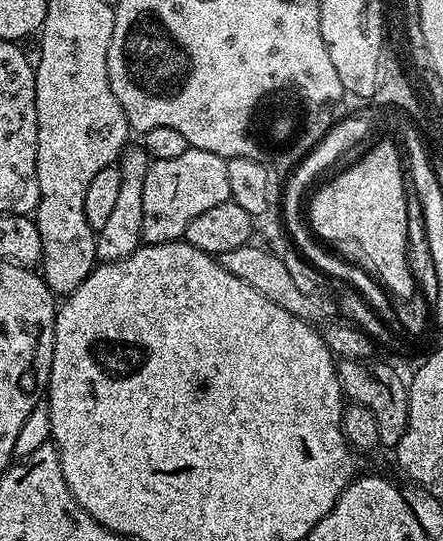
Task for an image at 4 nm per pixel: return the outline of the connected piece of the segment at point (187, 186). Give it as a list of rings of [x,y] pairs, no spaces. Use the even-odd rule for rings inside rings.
[[[189,149],[178,156],[178,160],[155,160],[149,165],[146,172],[146,184],[142,188],[142,239],[147,245],[174,242],[183,239],[186,228],[194,216],[207,212],[217,204],[229,201],[230,172],[226,159],[214,152]]]

